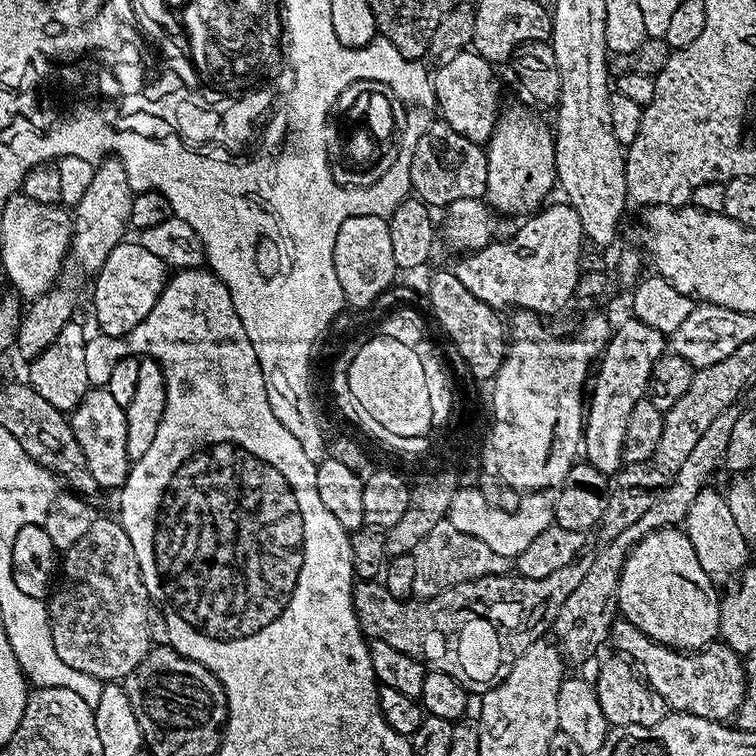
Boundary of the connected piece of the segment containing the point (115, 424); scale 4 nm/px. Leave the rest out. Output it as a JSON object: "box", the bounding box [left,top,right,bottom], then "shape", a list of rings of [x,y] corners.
{"box":[70,386,130,490],"shape":[[[92,386],[89,387],[88,393],[80,405],[73,408],[70,413],[74,437],[78,440],[82,452],[85,454],[87,468],[99,487],[104,490],[106,488],[119,490],[128,480],[130,461],[126,446],[128,427],[126,426],[124,409],[122,406],[118,406],[118,402],[114,402],[107,387],[96,388],[96,386]]]}

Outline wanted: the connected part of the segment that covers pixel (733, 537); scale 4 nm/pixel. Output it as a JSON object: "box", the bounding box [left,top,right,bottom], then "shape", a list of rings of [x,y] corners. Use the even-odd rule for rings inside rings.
{"box":[682,488,750,586],"shape":[[[704,488],[698,494],[698,498],[694,498],[694,506],[690,506],[686,514],[682,531],[690,538],[690,546],[694,546],[694,554],[698,554],[698,562],[702,570],[706,570],[712,583],[717,586],[728,583],[731,585],[734,578],[739,577],[740,573],[749,567],[750,544],[746,538],[742,538],[741,531],[737,529],[725,493],[720,490],[715,492],[714,488]]]}

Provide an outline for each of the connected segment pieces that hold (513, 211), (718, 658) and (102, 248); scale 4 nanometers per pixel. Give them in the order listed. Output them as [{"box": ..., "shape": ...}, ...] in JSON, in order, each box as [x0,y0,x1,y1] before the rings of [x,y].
[{"box":[484,107,558,218],"shape":[[[505,107],[497,116],[486,151],[487,190],[484,198],[488,206],[499,215],[519,218],[535,215],[558,182],[555,137],[551,129],[522,108]]]},{"box":[610,618,746,722],"shape":[[[618,618],[612,623],[610,644],[639,669],[648,687],[665,700],[672,712],[689,712],[698,718],[728,722],[743,706],[746,693],[744,660],[741,653],[723,642],[689,654],[657,644],[645,632],[638,630],[638,626]]]},{"box":[70,158,134,274],"shape":[[[105,158],[99,161],[94,178],[82,196],[74,205],[72,221],[72,240],[70,256],[76,259],[76,264],[84,272],[95,274],[110,258],[110,250],[118,246],[130,232],[130,206],[134,195],[134,185],[124,169],[124,161],[115,158]]]}]

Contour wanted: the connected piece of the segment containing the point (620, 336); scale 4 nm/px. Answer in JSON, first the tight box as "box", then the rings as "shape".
{"box":[582,320,665,478],"shape":[[[624,320],[620,329],[611,333],[598,364],[600,381],[597,382],[593,394],[592,391],[590,394],[582,441],[583,459],[607,478],[615,477],[616,473],[625,467],[624,439],[628,423],[633,412],[637,411],[639,404],[636,403],[645,399],[654,362],[665,355],[665,352],[665,333],[659,332],[654,326],[646,326],[646,322],[641,320]]]}

